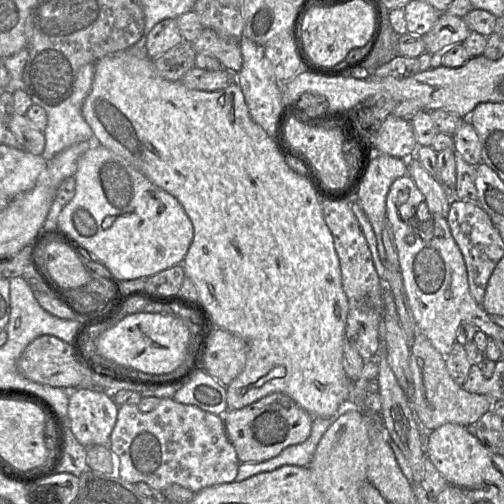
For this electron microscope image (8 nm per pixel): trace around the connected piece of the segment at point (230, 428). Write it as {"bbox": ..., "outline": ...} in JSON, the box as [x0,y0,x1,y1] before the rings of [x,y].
{"bbox":[223,392,313,463],"outline":[[[275,392],[241,409],[227,410],[223,421],[239,462],[258,463],[277,456],[288,446],[304,442],[310,435],[313,416],[288,395]]]}

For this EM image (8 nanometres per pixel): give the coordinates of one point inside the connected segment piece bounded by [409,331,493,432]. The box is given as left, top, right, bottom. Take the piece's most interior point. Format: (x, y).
(436, 399)

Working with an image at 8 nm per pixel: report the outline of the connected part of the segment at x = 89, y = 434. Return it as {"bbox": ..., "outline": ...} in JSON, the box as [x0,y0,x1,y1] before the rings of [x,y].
{"bbox":[68,388,119,448],"outline":[[[76,388],[70,392],[68,417],[70,428],[78,442],[88,448],[94,445],[109,446],[110,435],[117,421],[119,406],[113,397],[105,393],[84,388]]]}

